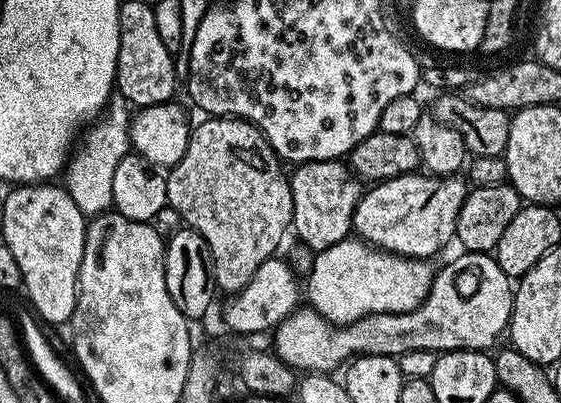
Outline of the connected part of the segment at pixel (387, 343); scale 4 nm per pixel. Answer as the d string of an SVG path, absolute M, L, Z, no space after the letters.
M462 252L451 263L434 274L432 287L422 301L420 307L405 313L373 312L347 326L338 326L328 322L318 311L312 307L299 307L285 320L281 321L274 330L275 346L273 351L285 365L303 373L334 372L341 363L348 362L354 356L367 354L383 355L384 357L402 358L408 353L432 352L442 353L451 350L479 349L492 350L497 339L502 337L508 328L510 318L513 316L513 295L515 287L510 278L501 267L496 258L487 253Z

